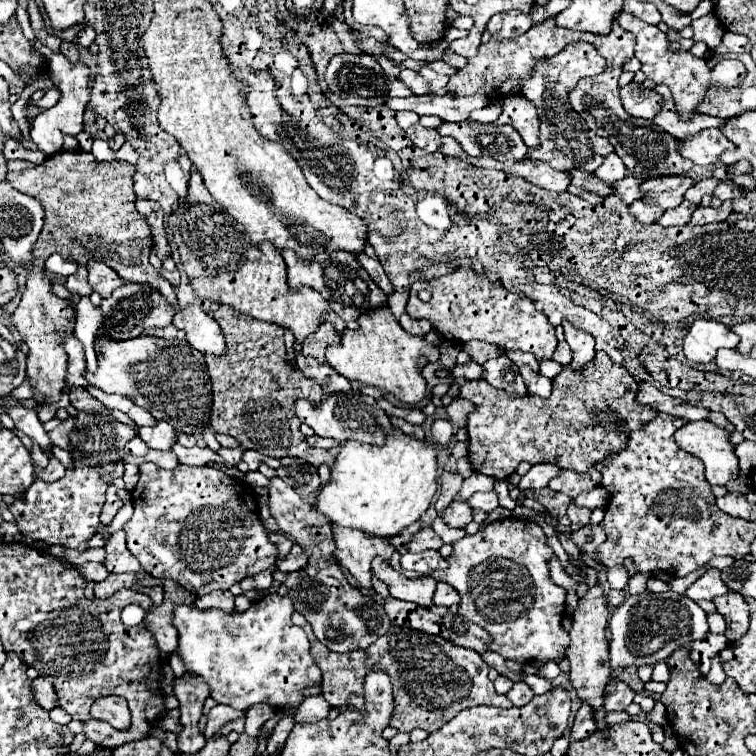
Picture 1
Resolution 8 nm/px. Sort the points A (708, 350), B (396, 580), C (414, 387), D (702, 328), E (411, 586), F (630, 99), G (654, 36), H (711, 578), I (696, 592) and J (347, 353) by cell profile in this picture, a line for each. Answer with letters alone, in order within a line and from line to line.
A D
B E
C J
F
G
H I

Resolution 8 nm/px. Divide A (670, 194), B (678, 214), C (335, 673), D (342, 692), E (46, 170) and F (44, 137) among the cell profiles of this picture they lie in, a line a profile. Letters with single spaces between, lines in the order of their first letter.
A
B
C D
E
F

